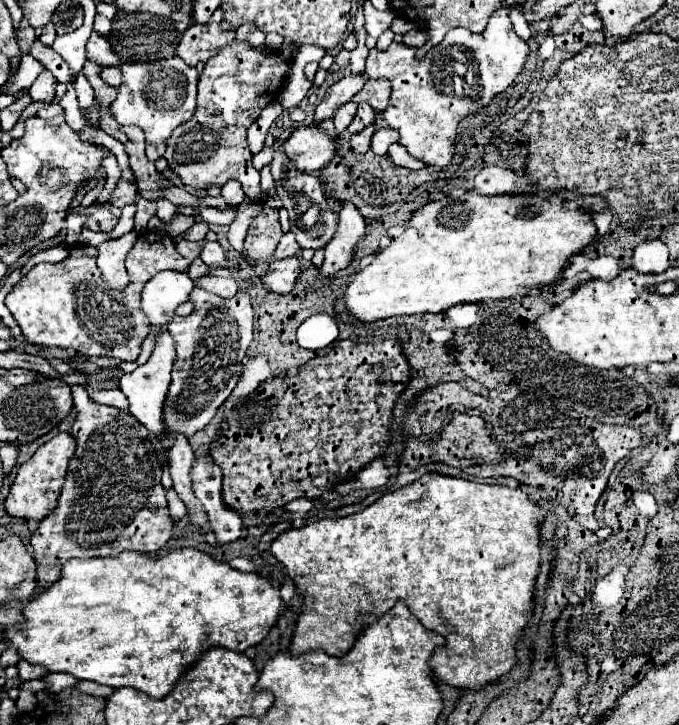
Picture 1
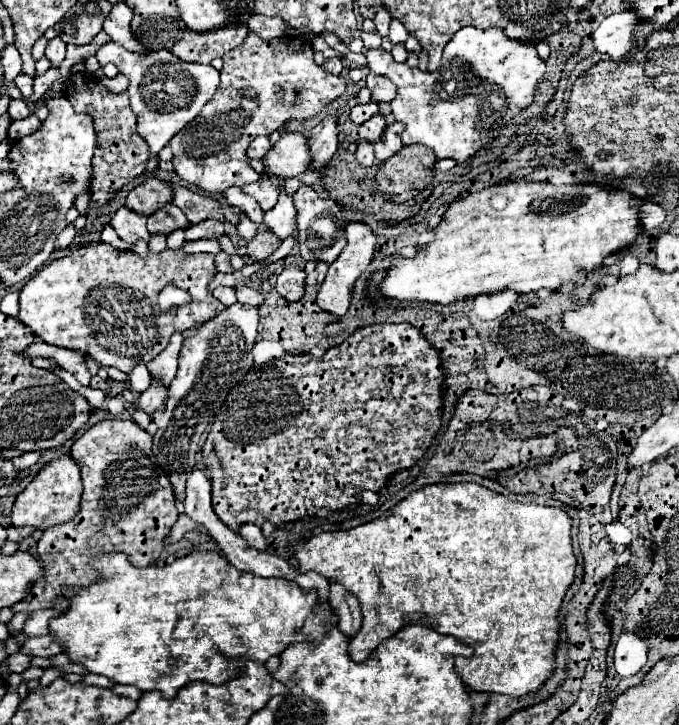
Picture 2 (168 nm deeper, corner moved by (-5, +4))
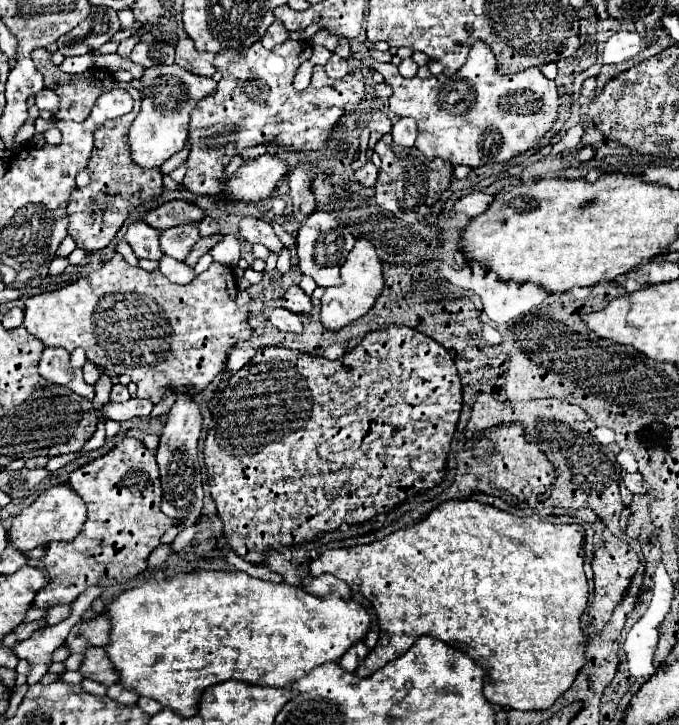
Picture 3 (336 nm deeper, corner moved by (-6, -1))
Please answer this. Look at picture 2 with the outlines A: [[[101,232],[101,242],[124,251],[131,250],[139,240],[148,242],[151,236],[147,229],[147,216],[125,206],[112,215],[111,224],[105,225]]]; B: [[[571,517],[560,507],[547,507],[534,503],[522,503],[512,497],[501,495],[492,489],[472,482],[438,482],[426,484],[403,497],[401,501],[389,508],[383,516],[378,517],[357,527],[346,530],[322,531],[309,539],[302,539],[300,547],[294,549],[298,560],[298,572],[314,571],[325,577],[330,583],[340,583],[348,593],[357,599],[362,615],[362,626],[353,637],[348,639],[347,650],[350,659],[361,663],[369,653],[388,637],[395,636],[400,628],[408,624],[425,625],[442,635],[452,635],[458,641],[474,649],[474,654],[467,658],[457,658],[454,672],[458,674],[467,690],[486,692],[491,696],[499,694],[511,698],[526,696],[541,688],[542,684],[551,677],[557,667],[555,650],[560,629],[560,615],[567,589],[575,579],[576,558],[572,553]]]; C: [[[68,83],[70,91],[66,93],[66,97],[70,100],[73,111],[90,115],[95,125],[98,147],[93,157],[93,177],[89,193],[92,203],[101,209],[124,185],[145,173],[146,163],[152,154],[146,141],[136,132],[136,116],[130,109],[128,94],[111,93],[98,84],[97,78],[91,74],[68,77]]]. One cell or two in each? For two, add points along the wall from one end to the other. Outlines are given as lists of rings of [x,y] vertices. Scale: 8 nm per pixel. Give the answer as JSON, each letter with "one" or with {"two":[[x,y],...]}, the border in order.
{"A":{"two":[[111,224],[115,232],[127,244],[131,245]]},"B":"one","C":"one"}

